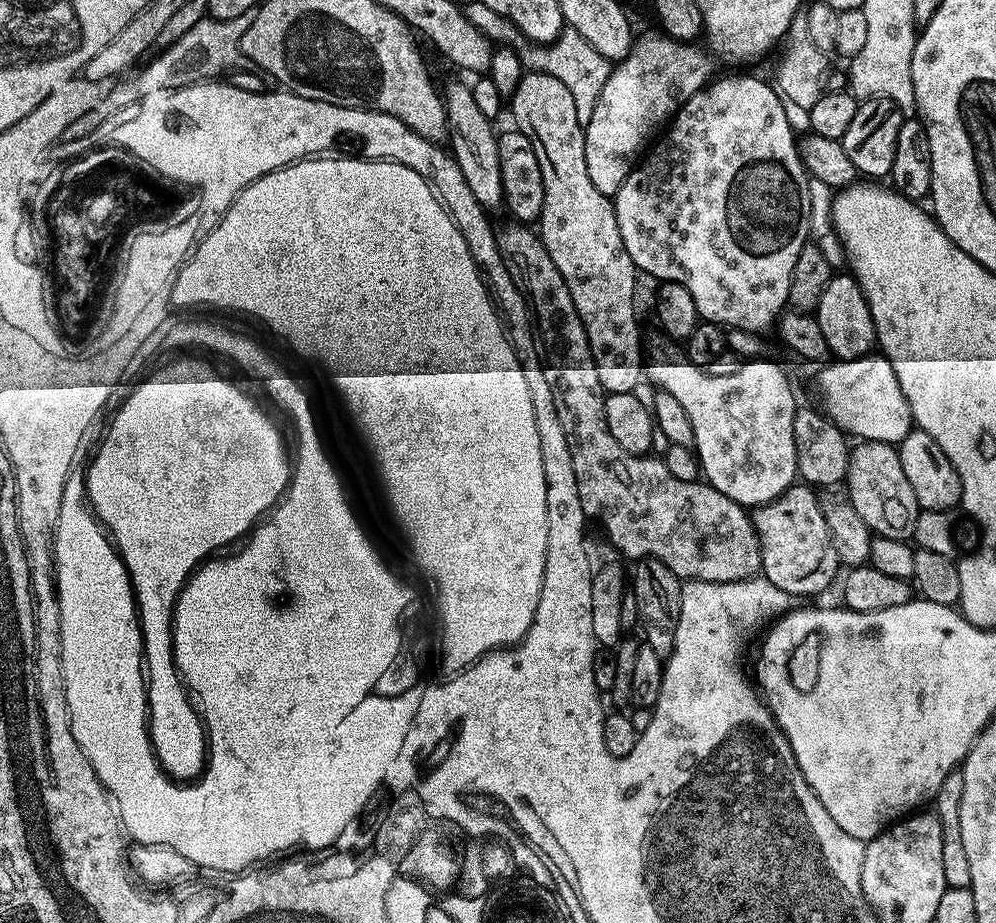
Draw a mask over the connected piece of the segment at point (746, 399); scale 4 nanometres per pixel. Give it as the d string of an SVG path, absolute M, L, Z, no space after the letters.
M663 335L647 337L646 340L646 376L650 381L653 380L659 391L670 394L677 402L682 402L682 410L686 410L686 418L690 418L690 426L694 426L694 451L696 457L700 460L700 471L703 479L712 485L714 490L718 490L722 494L726 494L726 498L730 498L734 502L744 505L749 510L760 508L763 504L769 504L778 499L778 497L791 488L798 480L798 454L794 446L794 414L798 407L796 396L792 393L792 384L788 381L788 376L775 364L775 359L757 359L744 362L738 374L730 377L715 377L705 371L703 368L694 366L688 361L688 353L677 341Z

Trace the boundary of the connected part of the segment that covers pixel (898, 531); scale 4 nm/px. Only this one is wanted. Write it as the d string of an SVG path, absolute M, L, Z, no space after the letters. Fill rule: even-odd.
M873 440L857 443L848 454L847 488L848 503L854 506L854 510L858 510L862 522L866 522L873 534L905 542L915 537L916 523L922 509L902 470L897 445Z

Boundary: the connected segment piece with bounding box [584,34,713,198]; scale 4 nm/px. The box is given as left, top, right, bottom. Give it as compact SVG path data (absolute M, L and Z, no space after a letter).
M663 34L644 36L641 40L639 37L625 60L611 69L590 122L584 126L586 170L590 174L590 182L594 182L602 194L615 197L622 182L641 159L649 141L691 96L709 83L713 75L712 60L698 45L696 42L672 40Z

